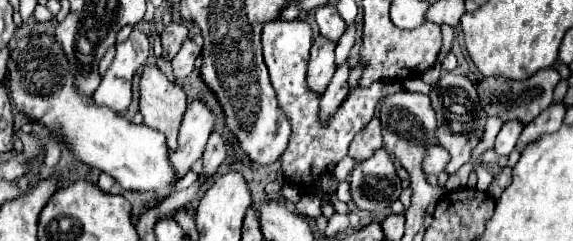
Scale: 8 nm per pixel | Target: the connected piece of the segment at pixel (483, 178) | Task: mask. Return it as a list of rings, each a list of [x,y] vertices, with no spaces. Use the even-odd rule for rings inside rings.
[[[476,164],[474,170],[476,170],[476,174],[478,174],[478,188],[486,192],[488,186],[490,186],[490,182],[492,182],[492,174],[490,174],[486,168],[482,168],[480,164]]]

